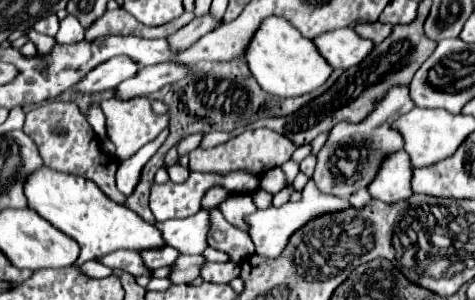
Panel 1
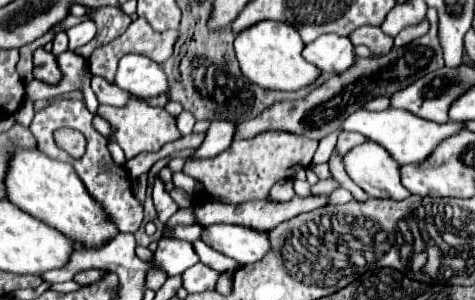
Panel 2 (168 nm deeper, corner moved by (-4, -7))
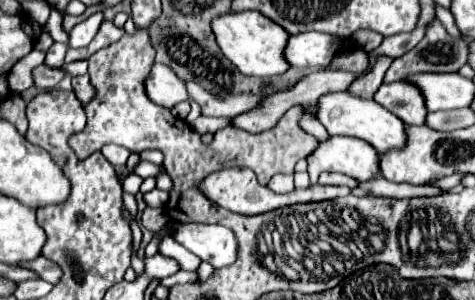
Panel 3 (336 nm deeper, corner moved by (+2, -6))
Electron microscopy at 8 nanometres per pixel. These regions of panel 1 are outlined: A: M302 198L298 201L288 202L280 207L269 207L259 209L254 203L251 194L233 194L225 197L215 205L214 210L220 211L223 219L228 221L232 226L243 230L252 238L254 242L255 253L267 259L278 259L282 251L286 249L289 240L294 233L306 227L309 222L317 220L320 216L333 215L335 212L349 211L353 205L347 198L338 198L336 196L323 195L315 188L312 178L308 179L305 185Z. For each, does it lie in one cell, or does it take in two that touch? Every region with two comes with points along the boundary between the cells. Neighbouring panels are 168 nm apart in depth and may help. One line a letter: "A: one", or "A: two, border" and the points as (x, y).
A: two, border (259, 209), (245, 219), (249, 226), (249, 230), (246, 232)

